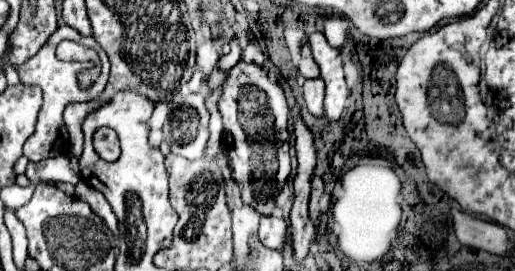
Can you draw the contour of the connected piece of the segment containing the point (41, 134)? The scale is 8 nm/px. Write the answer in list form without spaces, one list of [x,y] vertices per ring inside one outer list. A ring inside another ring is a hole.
[[[60,25],[56,29],[56,33],[48,39],[48,43],[30,59],[26,61],[20,69],[18,69],[18,75],[20,77],[20,83],[24,85],[40,85],[42,91],[44,91],[44,105],[42,105],[42,111],[38,115],[38,123],[36,123],[36,131],[28,137],[26,145],[24,145],[24,155],[30,159],[30,161],[42,161],[42,159],[48,159],[52,157],[54,153],[60,153],[60,155],[66,155],[68,153],[68,141],[66,141],[66,135],[64,135],[64,119],[62,119],[62,113],[68,105],[72,103],[80,103],[80,101],[92,101],[96,97],[100,97],[100,93],[104,91],[106,87],[106,81],[108,81],[108,73],[110,73],[110,63],[108,63],[108,57],[104,53],[104,49],[94,41],[94,37],[82,37],[80,33],[76,33],[72,27],[68,25]],[[64,39],[70,39],[70,41],[76,41],[76,43],[82,43],[86,47],[94,47],[98,51],[98,57],[100,57],[100,63],[102,63],[102,75],[100,79],[94,83],[92,89],[88,91],[82,91],[78,87],[78,71],[80,69],[86,69],[86,67],[94,67],[94,63],[78,63],[78,61],[60,61],[56,57],[56,47],[60,41]]]

